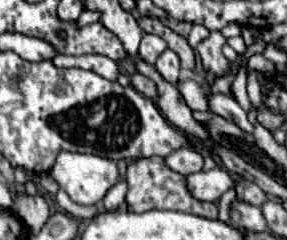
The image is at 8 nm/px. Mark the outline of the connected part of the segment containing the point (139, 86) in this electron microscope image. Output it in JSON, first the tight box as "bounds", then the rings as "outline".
{"bounds":[131,73,159,101],"outline":[[[135,73],[135,75],[131,75],[131,85],[133,85],[139,93],[143,93],[145,97],[157,101],[159,91],[157,91],[157,85],[155,85],[149,77],[145,77],[145,75],[141,75],[141,73]]]}

